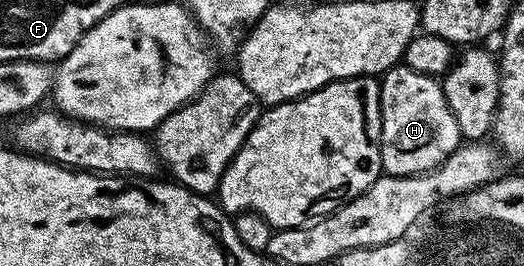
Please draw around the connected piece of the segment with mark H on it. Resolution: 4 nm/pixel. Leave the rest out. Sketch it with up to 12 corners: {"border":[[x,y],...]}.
{"border":[[437,77],[380,78],[382,169],[435,170],[463,141]]}

